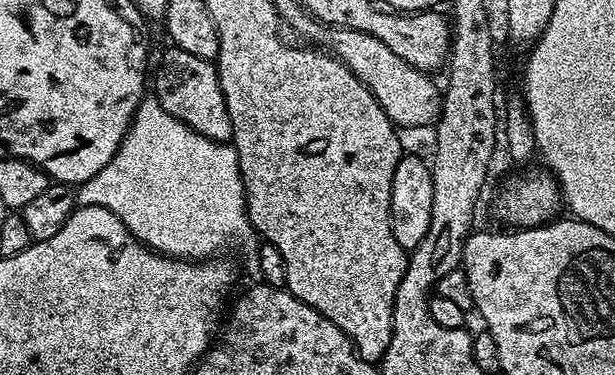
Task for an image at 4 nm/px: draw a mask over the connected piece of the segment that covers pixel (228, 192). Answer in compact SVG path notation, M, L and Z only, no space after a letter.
M153 96L142 98L137 105L129 131L115 156L107 160L107 168L95 172L91 180L76 187L75 193L77 206L98 206L115 212L144 246L167 258L209 260L225 252L221 250L228 246L242 246L253 252L259 245L258 235L245 211L245 189L237 149L229 142L216 142L187 128L187 124L175 120Z

